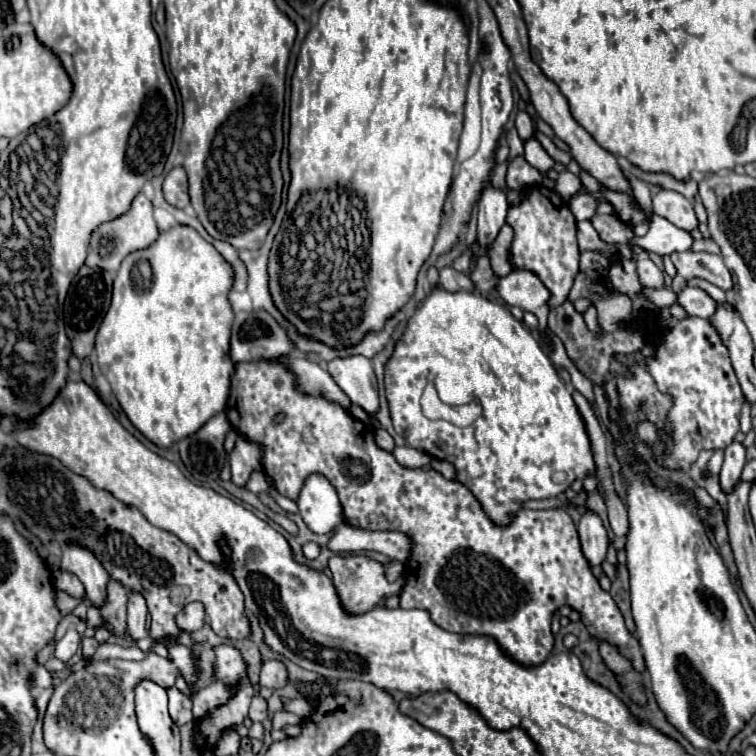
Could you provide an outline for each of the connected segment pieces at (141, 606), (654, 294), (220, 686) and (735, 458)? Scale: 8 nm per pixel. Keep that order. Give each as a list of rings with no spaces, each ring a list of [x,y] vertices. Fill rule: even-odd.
[[[129,591],[129,603],[127,603],[127,629],[133,639],[141,639],[147,635],[145,627],[147,617],[147,605],[145,597],[137,591]]]
[[[643,287],[645,297],[649,297],[657,307],[665,307],[665,305],[675,305],[677,303],[677,295],[671,289],[647,289]]]
[[[207,683],[201,687],[197,693],[193,693],[193,717],[203,719],[207,713],[213,709],[225,705],[229,699],[233,699],[237,691],[237,685],[227,685],[227,683]]]
[[[733,441],[725,449],[725,463],[723,463],[721,473],[719,473],[719,485],[721,485],[721,491],[725,495],[727,493],[733,493],[735,485],[739,483],[743,465],[745,465],[745,447],[741,443]]]

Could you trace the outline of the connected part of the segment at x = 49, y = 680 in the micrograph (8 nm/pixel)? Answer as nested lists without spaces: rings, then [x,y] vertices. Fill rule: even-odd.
[[[39,665],[37,669],[35,669],[35,675],[33,675],[33,683],[35,683],[35,687],[53,687],[55,685],[55,681],[53,681],[53,675],[43,667],[43,665]]]

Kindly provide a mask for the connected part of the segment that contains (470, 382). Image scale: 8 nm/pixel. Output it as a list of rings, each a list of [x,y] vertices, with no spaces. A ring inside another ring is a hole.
[[[441,285],[433,287],[431,293],[421,301],[421,307],[407,319],[407,325],[403,329],[401,339],[395,345],[395,351],[391,355],[391,359],[385,365],[385,397],[391,409],[391,419],[393,419],[393,427],[395,431],[407,441],[407,445],[411,447],[419,447],[421,451],[425,451],[427,455],[435,455],[437,459],[449,461],[455,467],[455,477],[459,483],[463,483],[481,503],[481,509],[485,511],[485,515],[495,523],[495,525],[509,525],[511,517],[521,509],[521,503],[529,501],[529,499],[547,499],[547,497],[557,497],[561,495],[575,479],[583,479],[589,473],[595,475],[595,463],[591,459],[591,445],[587,443],[587,431],[583,431],[583,419],[579,419],[579,411],[575,407],[575,401],[571,397],[571,393],[565,389],[563,381],[559,379],[553,363],[549,361],[547,353],[541,349],[539,341],[533,337],[533,333],[529,329],[525,329],[525,325],[513,317],[511,309],[505,303],[497,303],[493,299],[483,297],[481,293],[473,293],[473,291],[455,291],[449,293],[445,291]],[[427,383],[433,383],[437,389],[437,395],[443,403],[447,405],[465,405],[473,399],[477,399],[483,407],[483,415],[481,419],[477,419],[477,423],[473,425],[473,429],[463,429],[463,427],[455,427],[453,423],[433,423],[429,421],[423,413],[421,413],[421,393],[427,387]]]

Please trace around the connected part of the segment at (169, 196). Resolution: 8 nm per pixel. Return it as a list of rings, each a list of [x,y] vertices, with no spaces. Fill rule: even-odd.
[[[179,165],[179,167],[173,167],[169,171],[169,175],[165,177],[163,181],[163,195],[167,199],[167,203],[183,209],[189,205],[189,193],[187,193],[187,175],[185,175],[185,169]]]

